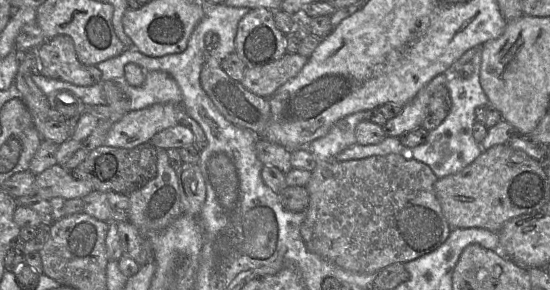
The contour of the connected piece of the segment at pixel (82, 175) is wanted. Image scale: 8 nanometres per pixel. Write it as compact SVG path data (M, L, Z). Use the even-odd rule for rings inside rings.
M151 142L130 149L103 144L91 150L88 156L70 172L75 178L91 186L93 191L115 192L129 196L156 176L158 149Z

